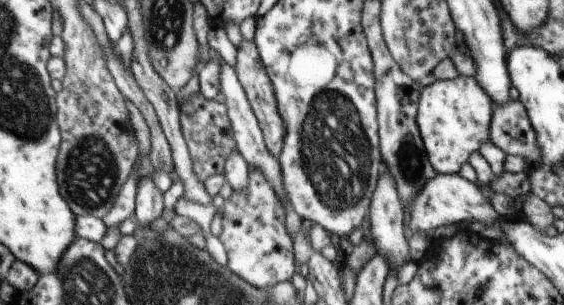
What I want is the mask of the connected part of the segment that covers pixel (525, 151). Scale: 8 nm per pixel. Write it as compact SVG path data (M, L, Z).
M509 98L505 103L493 105L489 129L489 140L499 147L499 149L502 149L507 155L525 158L525 161L527 161L527 166L524 170L525 173L541 167L540 159L542 151L537 145L535 130L531 125L527 110L520 99Z

